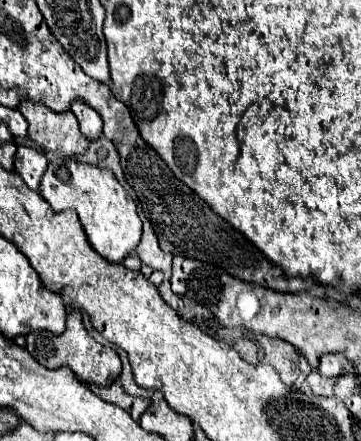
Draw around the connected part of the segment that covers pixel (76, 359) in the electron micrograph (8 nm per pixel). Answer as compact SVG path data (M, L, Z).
M71 311L67 315L67 329L63 335L55 335L51 331L31 331L27 335L25 347L41 365L53 367L53 369L63 367L63 365L71 365L71 369L75 371L79 379L85 379L85 381L101 385L101 387L111 385L121 373L121 361L119 361L117 353L111 347L103 347L97 341L93 341L93 337L83 327L79 311Z

